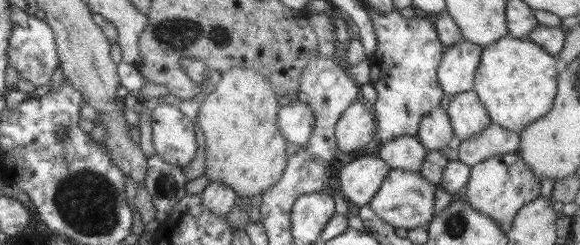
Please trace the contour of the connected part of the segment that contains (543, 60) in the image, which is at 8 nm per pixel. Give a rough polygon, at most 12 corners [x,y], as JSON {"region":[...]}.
{"region":[[529,38],[483,48],[473,90],[519,133],[548,114],[556,57]]}

